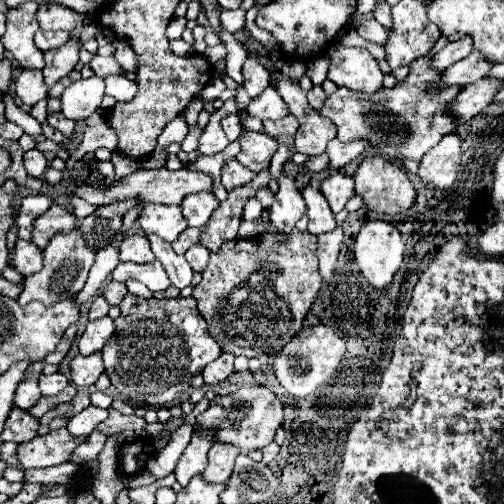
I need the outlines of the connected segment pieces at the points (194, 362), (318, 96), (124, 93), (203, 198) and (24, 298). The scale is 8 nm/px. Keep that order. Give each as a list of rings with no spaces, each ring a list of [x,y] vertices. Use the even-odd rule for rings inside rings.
[[[127,294],[119,308],[121,316],[115,320],[115,334],[101,350],[105,374],[125,402],[171,408],[191,388],[191,380],[221,354],[197,310],[197,300],[193,296],[143,300]]]
[[[313,86],[309,92],[307,92],[307,98],[309,98],[309,104],[315,108],[315,110],[321,110],[325,100],[327,100],[327,94],[323,92],[321,86]]]
[[[123,74],[121,76],[105,76],[105,92],[109,94],[109,96],[113,96],[115,100],[119,100],[119,102],[127,102],[127,100],[131,100],[133,96],[135,96],[135,92],[137,92],[137,84],[133,82],[133,80],[129,80],[129,78],[125,78]]]
[[[211,192],[191,194],[181,204],[183,216],[185,216],[189,226],[203,226],[203,224],[207,224],[209,216],[215,212],[217,206],[219,206],[219,200],[215,200],[215,196],[211,196]]]
[[[77,228],[69,234],[53,236],[51,242],[47,244],[47,248],[43,250],[43,268],[25,278],[25,286],[23,286],[23,292],[19,294],[17,302],[23,306],[33,300],[39,300],[45,306],[53,306],[57,300],[75,298],[75,294],[83,288],[83,284],[87,280],[87,272],[93,262],[95,262],[95,254],[83,244],[83,236],[79,236]]]

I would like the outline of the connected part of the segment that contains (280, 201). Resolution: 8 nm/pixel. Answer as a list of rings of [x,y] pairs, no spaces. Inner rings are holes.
[[[281,172],[277,184],[279,190],[275,194],[275,202],[269,208],[271,222],[277,230],[289,234],[295,228],[297,220],[305,214],[305,200],[301,192],[295,188],[295,184],[285,176],[285,172]]]

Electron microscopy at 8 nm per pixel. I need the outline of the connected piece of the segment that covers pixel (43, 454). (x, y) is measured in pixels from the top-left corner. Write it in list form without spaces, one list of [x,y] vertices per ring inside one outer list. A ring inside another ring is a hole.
[[[61,428],[45,436],[35,436],[31,442],[19,444],[17,458],[25,470],[57,466],[61,462],[67,462],[75,446],[79,446],[81,442],[83,438],[75,438],[67,432],[67,428]]]

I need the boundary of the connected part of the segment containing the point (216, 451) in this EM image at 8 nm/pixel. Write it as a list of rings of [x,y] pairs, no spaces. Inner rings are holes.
[[[215,442],[209,450],[209,464],[203,472],[203,478],[207,482],[227,482],[231,472],[233,472],[233,464],[235,458],[241,454],[239,448],[235,448],[233,444],[221,444]]]

